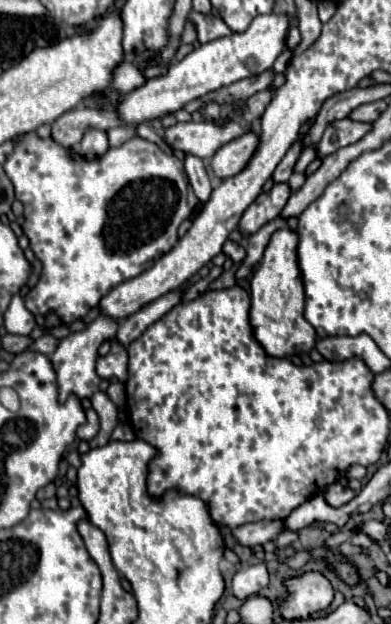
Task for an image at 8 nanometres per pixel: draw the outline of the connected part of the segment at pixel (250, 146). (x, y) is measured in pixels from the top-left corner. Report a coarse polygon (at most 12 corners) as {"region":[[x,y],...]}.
{"region":[[247,131],[219,147],[211,169],[219,179],[247,167],[259,133]]}

